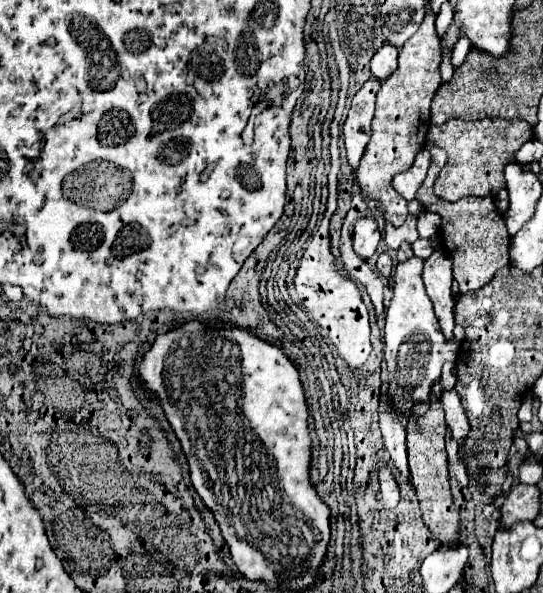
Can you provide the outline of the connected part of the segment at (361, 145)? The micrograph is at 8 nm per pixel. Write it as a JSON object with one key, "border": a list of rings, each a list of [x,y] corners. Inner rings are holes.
{"border":[[[370,79],[352,99],[352,107],[344,123],[344,145],[352,169],[358,167],[362,153],[370,141],[370,123],[374,117],[374,103],[380,85],[382,85],[380,79]]]}

